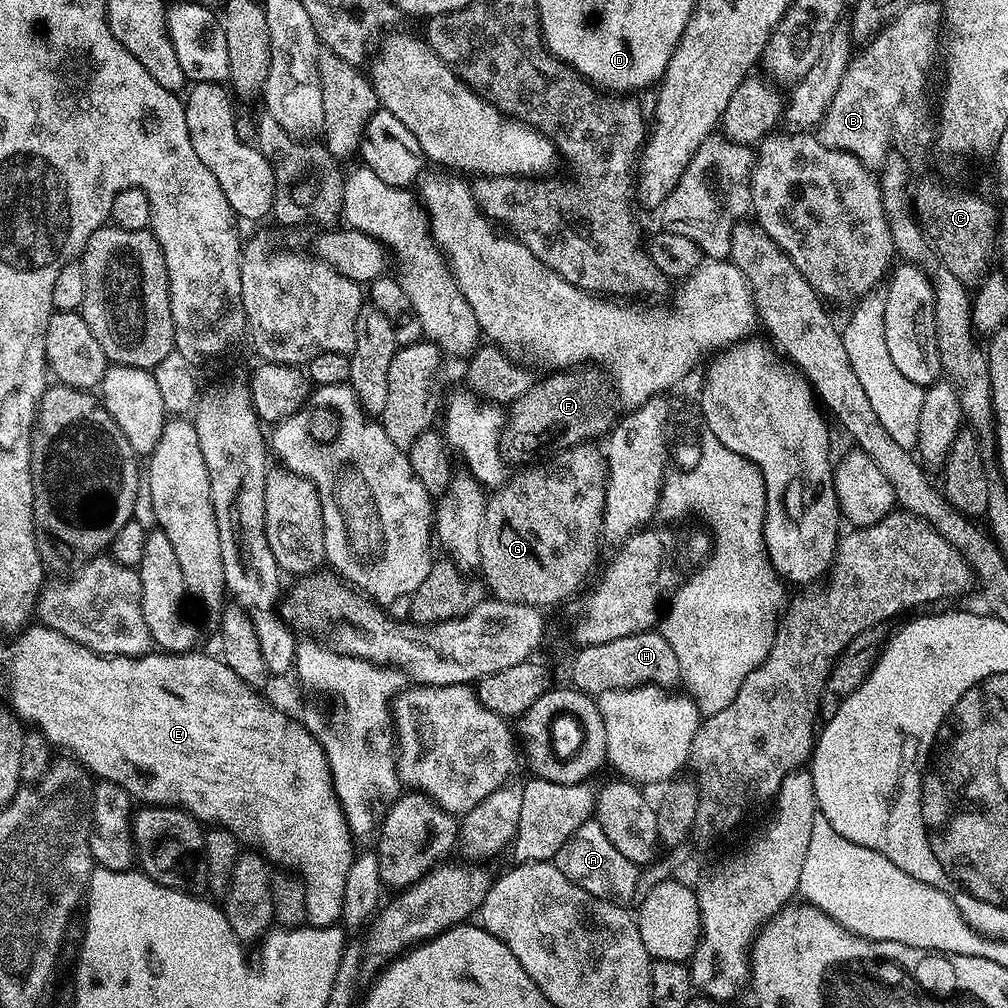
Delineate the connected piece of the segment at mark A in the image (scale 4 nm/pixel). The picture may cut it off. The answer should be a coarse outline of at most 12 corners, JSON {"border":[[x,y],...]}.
{"border":[[594,818],[554,863],[595,897],[626,906],[639,867]]}

